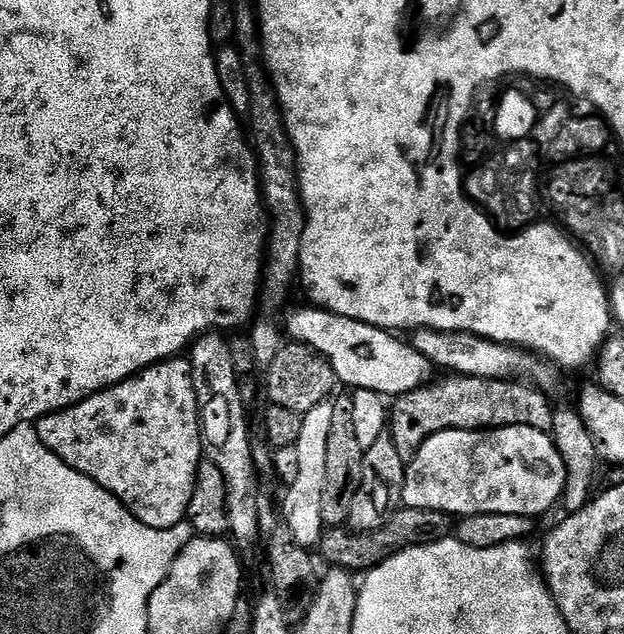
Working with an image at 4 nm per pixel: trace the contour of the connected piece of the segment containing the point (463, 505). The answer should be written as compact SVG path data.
M504 427L503 429L449 429L440 431L432 435L420 447L420 451L412 458L406 467L406 478L402 488L401 504L407 509L431 509L441 513L449 513L455 518L471 517L481 513L491 513L492 515L518 515L538 519L541 513L546 513L554 504L563 500L566 487L566 464L560 455L560 451L554 446L554 438L550 433L541 433L532 427Z

